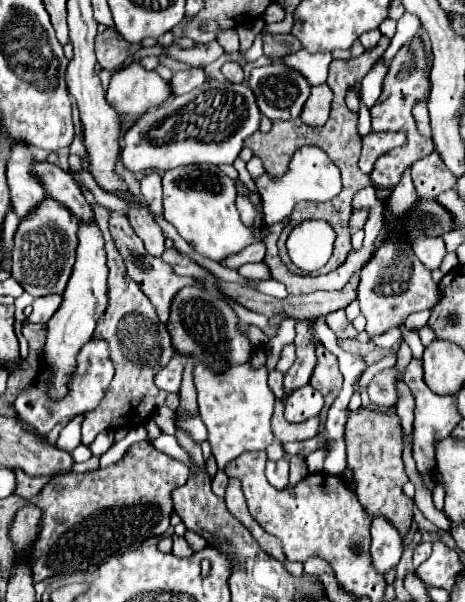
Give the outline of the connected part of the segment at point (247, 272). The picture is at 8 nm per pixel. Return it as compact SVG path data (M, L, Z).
M245 263L237 269L237 273L245 279L271 279L271 273L265 263Z

